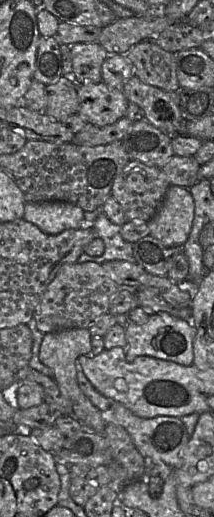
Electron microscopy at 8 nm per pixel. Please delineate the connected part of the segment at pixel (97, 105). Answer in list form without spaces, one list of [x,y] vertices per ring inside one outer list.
[[[102,81],[78,85],[77,95],[77,113],[86,123],[97,127],[111,125],[124,117],[129,103],[122,90]]]

